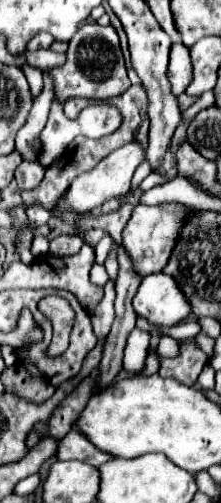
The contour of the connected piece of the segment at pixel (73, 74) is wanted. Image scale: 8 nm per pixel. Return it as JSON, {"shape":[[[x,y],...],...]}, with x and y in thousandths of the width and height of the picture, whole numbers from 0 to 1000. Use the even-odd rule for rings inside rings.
{"shape":[[[385,46],[312,82],[303,121],[276,133],[231,137],[231,149],[249,157],[249,189],[267,193],[276,205],[294,205],[294,197],[312,193],[394,193],[475,201],[538,193],[593,173],[557,105],[538,93],[538,74],[502,50],[457,54],[439,46]]]}

